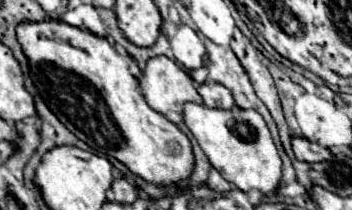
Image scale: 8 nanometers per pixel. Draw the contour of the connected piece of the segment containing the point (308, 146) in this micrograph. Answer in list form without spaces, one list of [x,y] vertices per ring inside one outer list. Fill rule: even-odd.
[[[293,137],[291,145],[293,145],[293,153],[299,161],[317,163],[317,161],[331,161],[333,159],[333,155],[327,147],[321,147],[317,143],[309,143],[305,137]]]

